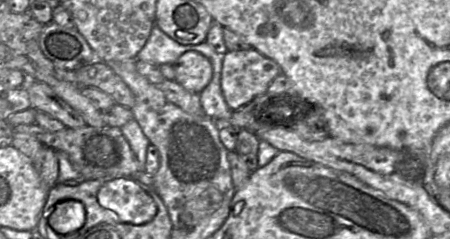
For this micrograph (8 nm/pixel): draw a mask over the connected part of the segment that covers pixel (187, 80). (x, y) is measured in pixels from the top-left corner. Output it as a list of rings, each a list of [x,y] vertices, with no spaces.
[[[199,52],[183,53],[173,64],[175,81],[186,90],[201,93],[210,83],[213,67],[208,58]]]

